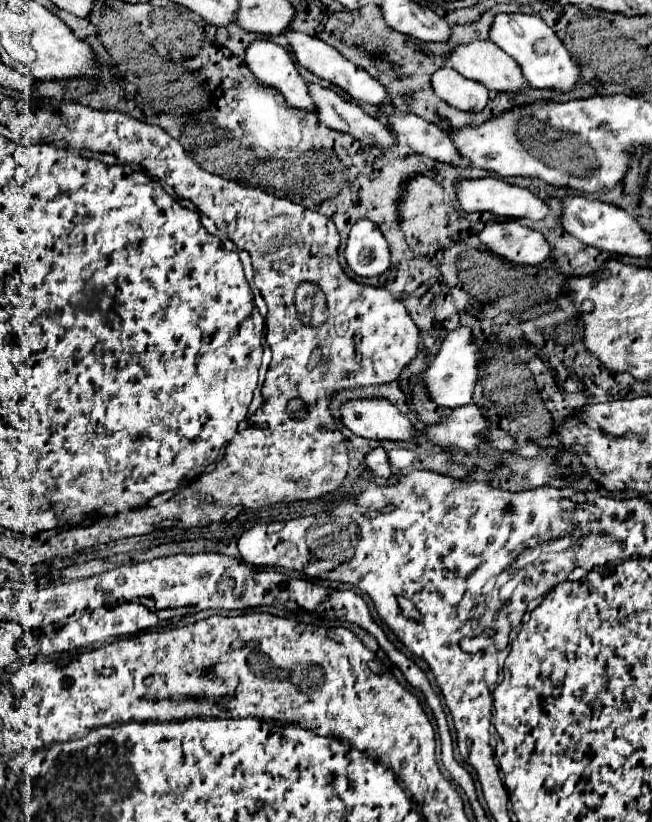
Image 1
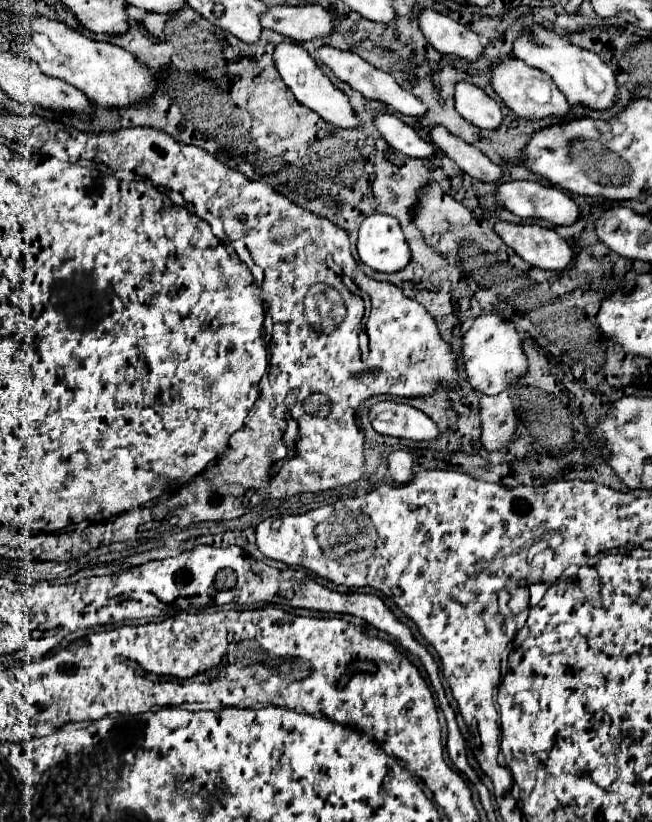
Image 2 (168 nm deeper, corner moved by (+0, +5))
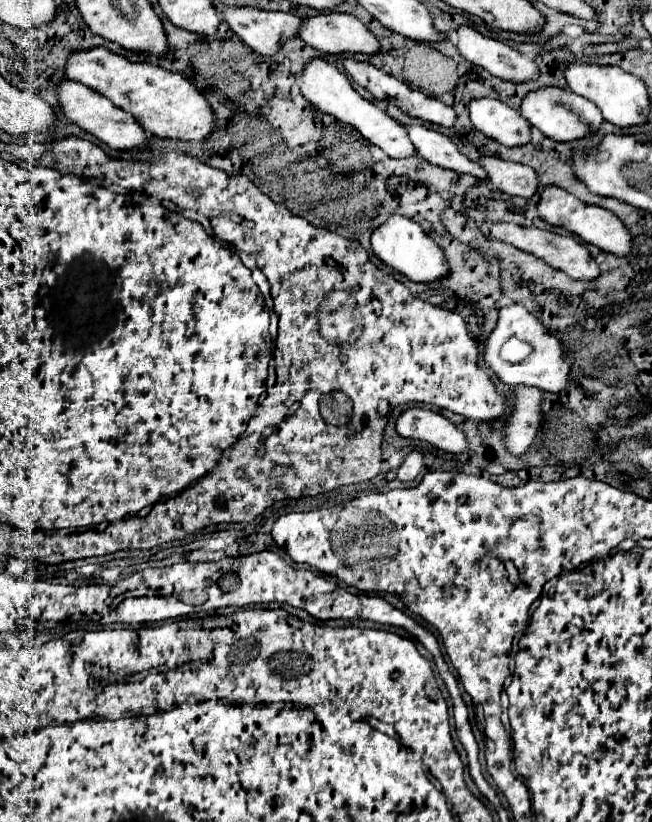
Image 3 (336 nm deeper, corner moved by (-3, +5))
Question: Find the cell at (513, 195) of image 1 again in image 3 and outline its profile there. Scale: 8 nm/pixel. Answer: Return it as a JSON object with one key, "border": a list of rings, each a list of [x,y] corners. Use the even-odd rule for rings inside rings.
{"border":[[[554,185],[544,187],[540,193],[540,201],[536,203],[536,211],[538,211],[542,221],[556,225],[556,227],[564,227],[566,231],[578,235],[580,239],[584,239],[586,243],[590,243],[602,251],[608,251],[608,253],[614,253],[620,257],[630,253],[632,235],[628,233],[628,229],[620,223],[620,219],[612,211],[602,209],[598,205],[586,205],[560,187],[554,187]]]}

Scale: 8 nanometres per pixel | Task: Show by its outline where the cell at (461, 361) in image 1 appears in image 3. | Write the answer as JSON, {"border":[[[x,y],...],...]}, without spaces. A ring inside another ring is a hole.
{"border":[[[508,305],[500,309],[498,323],[490,337],[484,341],[484,363],[492,375],[508,387],[526,385],[552,393],[564,389],[570,371],[570,367],[564,363],[564,349],[560,339],[550,335],[544,325],[522,305]],[[510,355],[514,355],[514,359]]]}

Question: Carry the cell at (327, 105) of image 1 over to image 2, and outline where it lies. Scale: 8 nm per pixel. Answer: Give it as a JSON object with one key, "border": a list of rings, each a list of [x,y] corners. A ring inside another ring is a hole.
{"border":[[[379,113],[375,117],[375,125],[381,131],[381,135],[387,139],[387,143],[413,159],[433,159],[437,157],[439,149],[435,147],[435,143],[431,143],[429,139],[423,139],[413,127],[409,127],[407,123],[403,123],[399,117],[395,115],[387,115],[387,113]]]}

